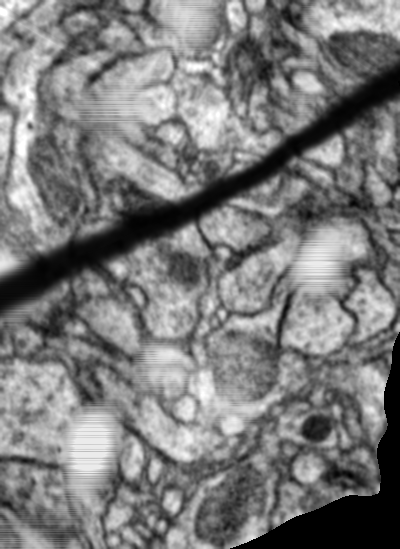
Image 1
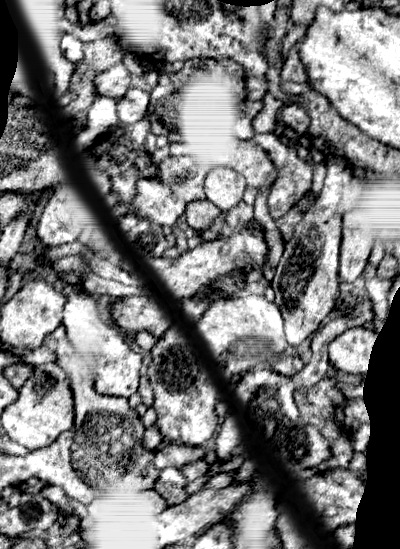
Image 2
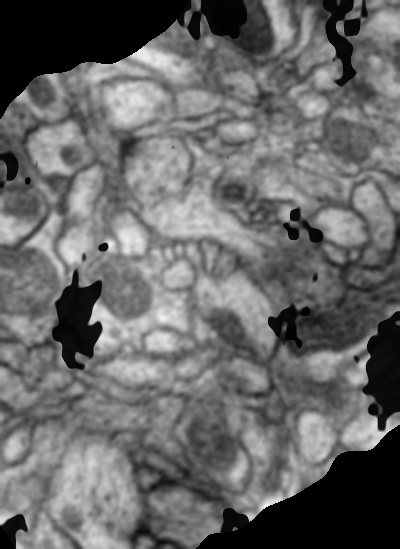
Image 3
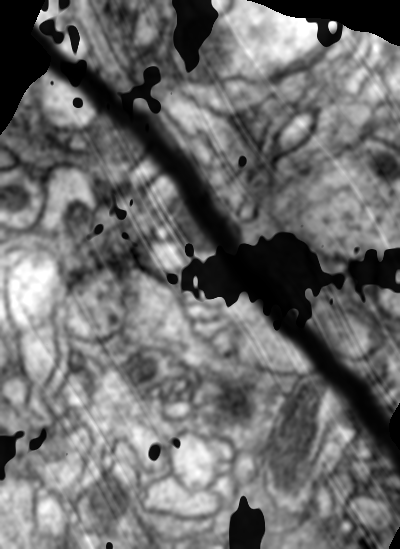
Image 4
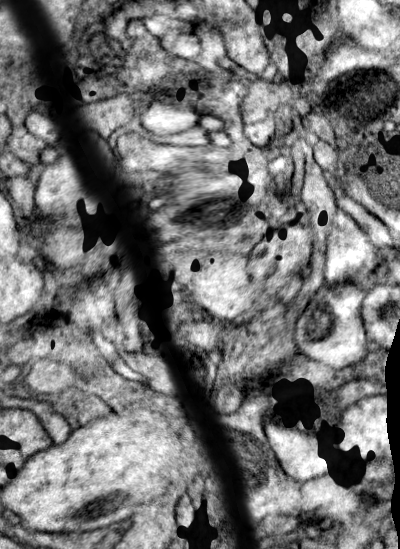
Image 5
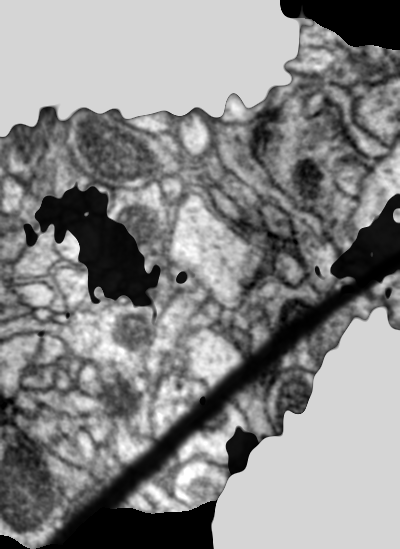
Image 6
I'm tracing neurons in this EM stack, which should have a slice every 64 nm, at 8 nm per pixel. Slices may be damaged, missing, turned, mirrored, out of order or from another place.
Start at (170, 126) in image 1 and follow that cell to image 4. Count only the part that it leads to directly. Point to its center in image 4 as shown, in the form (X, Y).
(180, 408)

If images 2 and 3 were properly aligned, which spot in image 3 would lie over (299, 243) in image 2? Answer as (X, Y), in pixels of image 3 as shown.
(346, 319)

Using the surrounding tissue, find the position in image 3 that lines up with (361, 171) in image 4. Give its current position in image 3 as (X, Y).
(68, 492)

